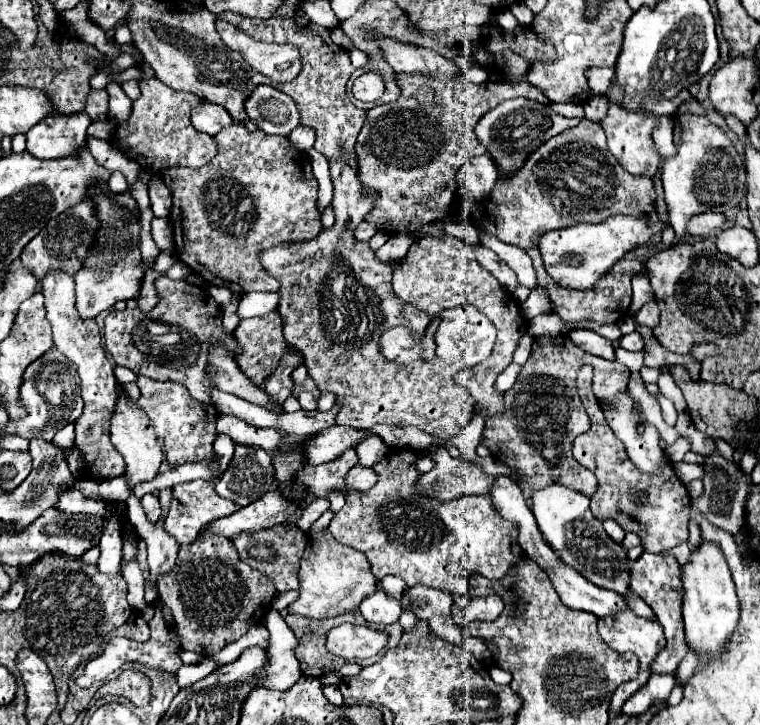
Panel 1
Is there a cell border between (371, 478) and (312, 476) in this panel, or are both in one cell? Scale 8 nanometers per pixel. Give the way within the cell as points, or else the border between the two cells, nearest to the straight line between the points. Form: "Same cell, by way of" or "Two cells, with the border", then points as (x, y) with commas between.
Two cells, with the border (352, 493), (350, 489), (348, 489), (345, 479), (348, 472), (357, 463)

